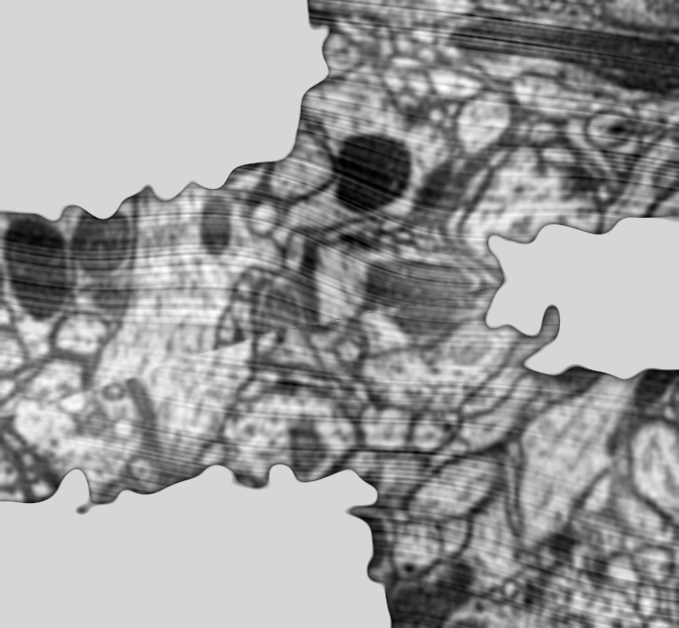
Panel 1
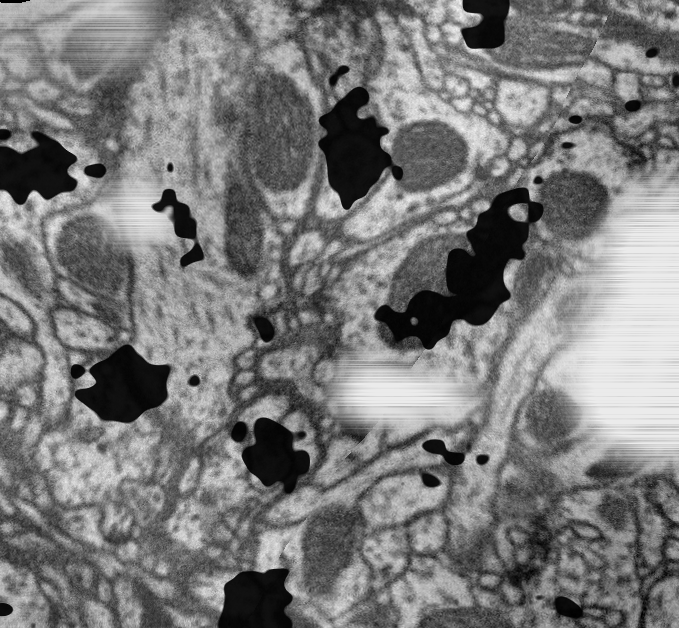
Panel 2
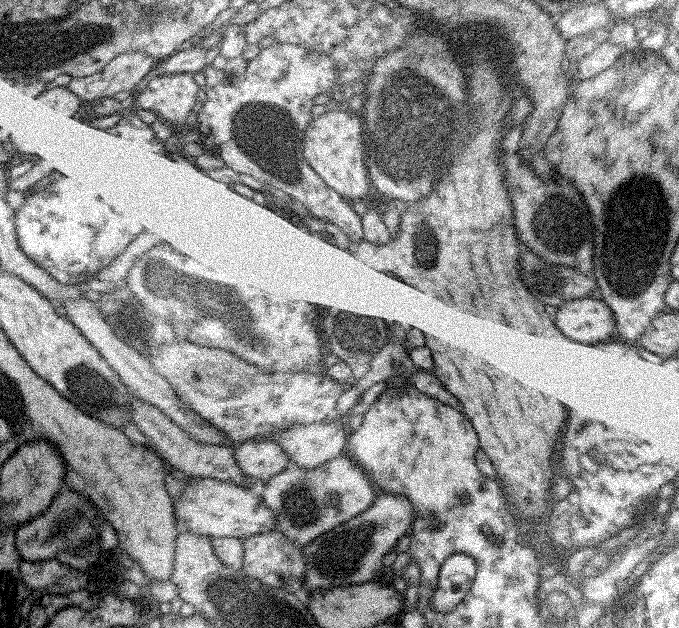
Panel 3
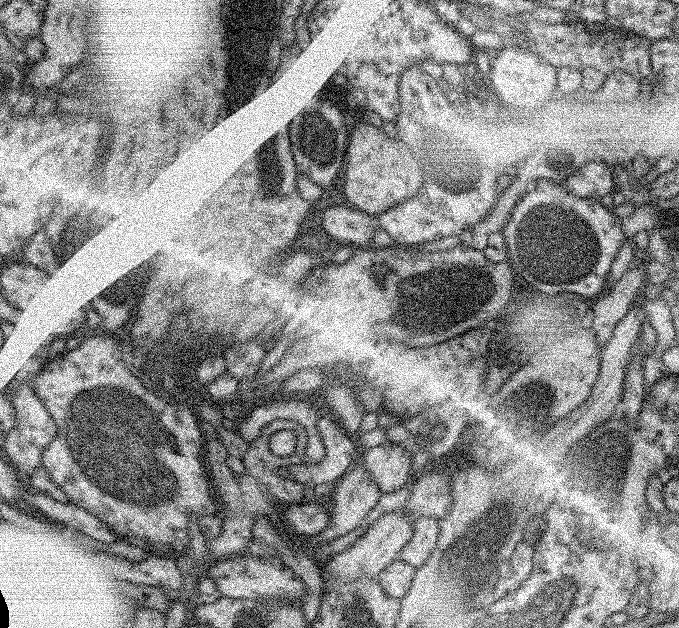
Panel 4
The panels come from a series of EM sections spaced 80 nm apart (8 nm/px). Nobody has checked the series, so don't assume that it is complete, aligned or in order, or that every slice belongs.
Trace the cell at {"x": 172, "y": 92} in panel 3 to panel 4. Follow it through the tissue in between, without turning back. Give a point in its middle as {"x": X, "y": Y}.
{"x": 522, "y": 78}

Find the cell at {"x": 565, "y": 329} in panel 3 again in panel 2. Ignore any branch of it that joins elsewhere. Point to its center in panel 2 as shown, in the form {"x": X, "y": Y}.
{"x": 83, "y": 332}

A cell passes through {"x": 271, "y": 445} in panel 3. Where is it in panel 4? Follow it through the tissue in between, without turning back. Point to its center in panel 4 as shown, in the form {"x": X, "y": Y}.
{"x": 391, "y": 468}

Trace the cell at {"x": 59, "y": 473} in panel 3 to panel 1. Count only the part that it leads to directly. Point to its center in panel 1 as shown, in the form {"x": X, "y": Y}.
{"x": 656, "y": 459}

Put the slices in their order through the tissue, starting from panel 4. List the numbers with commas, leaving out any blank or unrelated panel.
4, 2, 1, 3

